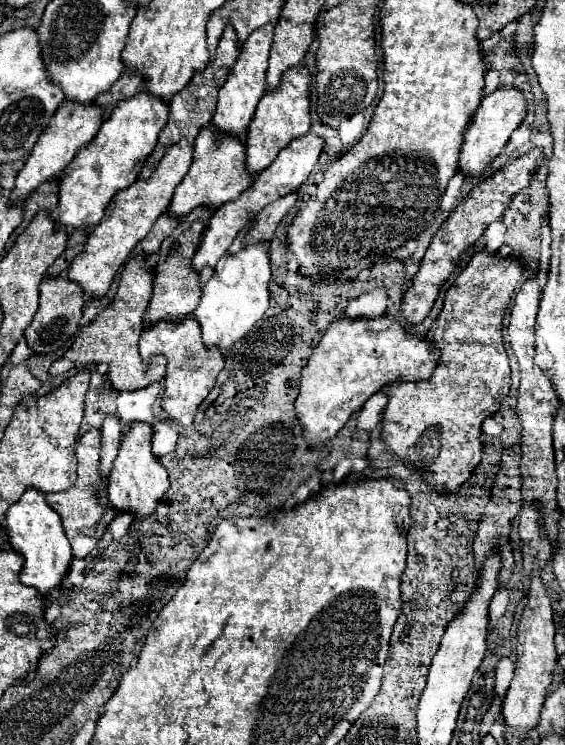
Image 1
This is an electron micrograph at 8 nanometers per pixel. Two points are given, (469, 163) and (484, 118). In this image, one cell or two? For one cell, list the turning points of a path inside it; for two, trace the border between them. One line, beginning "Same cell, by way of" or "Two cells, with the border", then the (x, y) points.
Same cell, by way of (478, 152)

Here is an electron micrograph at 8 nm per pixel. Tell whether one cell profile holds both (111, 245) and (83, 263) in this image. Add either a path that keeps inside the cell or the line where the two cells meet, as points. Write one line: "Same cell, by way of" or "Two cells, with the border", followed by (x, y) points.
Same cell, by way of (96, 261)

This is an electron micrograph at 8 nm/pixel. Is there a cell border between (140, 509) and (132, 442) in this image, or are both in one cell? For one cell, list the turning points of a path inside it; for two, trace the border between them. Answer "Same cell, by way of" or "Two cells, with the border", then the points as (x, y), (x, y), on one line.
Same cell, by way of (145, 504)

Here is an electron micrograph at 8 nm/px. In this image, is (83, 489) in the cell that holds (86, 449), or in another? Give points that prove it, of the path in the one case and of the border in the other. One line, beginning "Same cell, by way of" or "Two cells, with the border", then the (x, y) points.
Same cell, by way of (84, 469)

